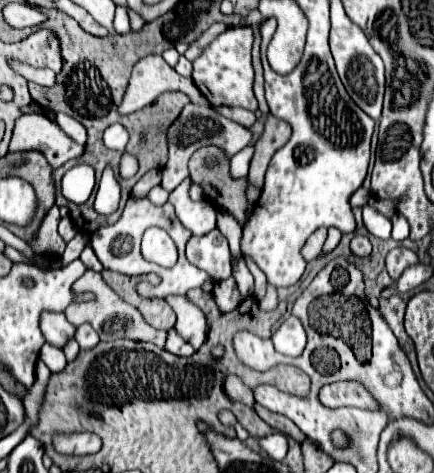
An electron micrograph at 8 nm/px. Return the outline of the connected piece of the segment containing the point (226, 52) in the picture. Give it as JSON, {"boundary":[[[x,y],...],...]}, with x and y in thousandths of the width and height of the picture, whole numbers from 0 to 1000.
{"boundary":[[[544,55],[512,68],[470,110],[461,123],[447,127],[447,178],[456,190],[479,207],[488,224],[535,224],[535,228],[567,228],[590,237],[594,216],[581,199],[581,169],[585,169],[585,144],[581,144],[581,93],[585,93],[585,68],[576,55]]]}

